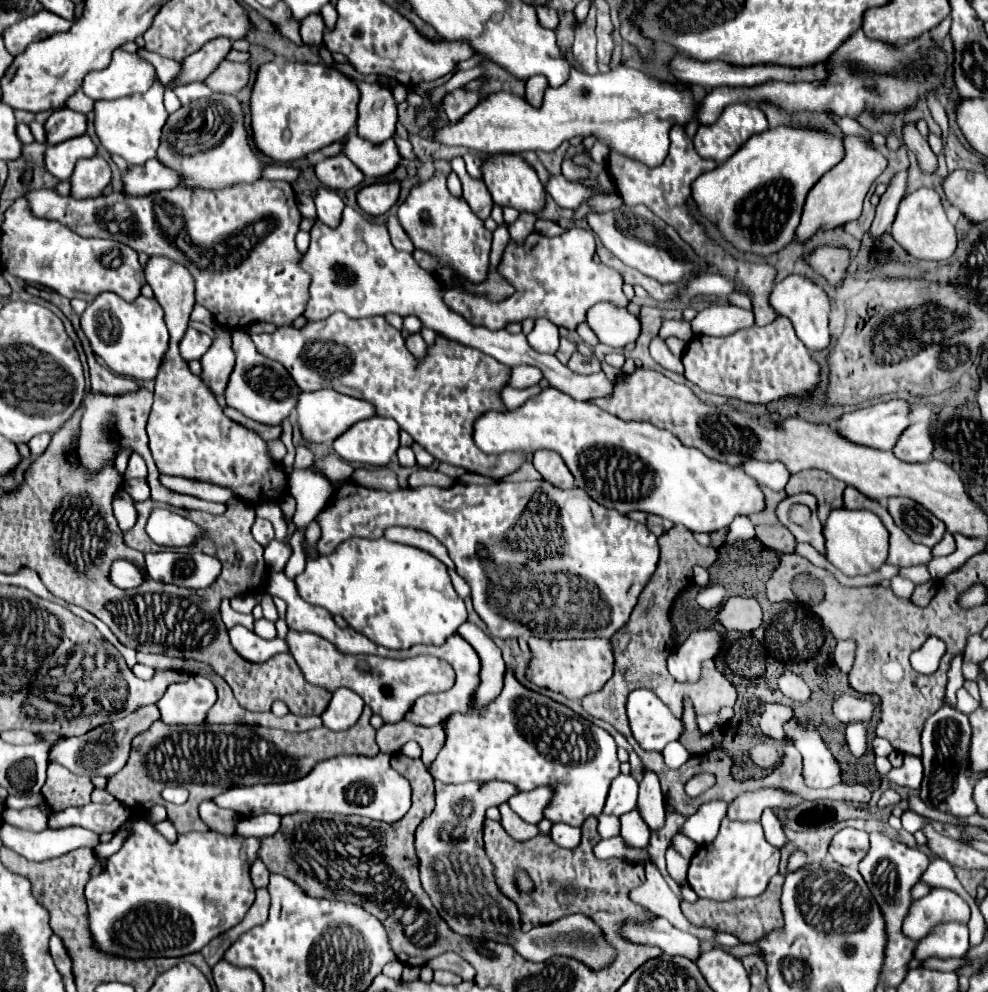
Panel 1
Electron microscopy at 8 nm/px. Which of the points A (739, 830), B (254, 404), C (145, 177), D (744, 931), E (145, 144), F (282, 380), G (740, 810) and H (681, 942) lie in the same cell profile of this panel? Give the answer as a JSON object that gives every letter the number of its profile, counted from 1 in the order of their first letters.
{"A":1,"B":2,"C":3,"D":4,"E":5,"F":2,"G":6,"H":7}

